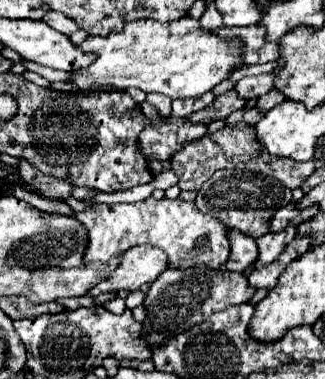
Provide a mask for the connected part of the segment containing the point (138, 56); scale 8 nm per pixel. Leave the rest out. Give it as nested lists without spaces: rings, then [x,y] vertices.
[[[181,17],[171,23],[159,23],[153,19],[125,23],[123,31],[111,31],[107,37],[91,35],[79,47],[83,51],[97,53],[97,59],[93,65],[73,73],[73,83],[85,93],[91,89],[101,89],[101,87],[123,89],[123,91],[129,87],[137,87],[145,93],[151,93],[151,91],[163,93],[171,99],[199,97],[199,95],[211,91],[223,79],[227,79],[227,75],[231,71],[243,67],[243,41],[241,39],[223,39],[223,37],[215,35],[213,31],[203,31],[201,23],[193,17]]]

